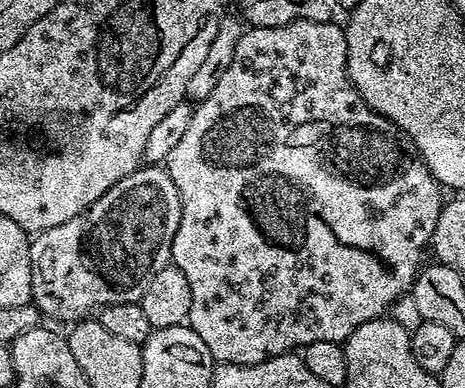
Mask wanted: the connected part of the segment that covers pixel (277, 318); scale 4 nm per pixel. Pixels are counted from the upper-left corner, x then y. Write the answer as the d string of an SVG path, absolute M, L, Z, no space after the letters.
M301 20L300 22L290 22L277 28L257 28L256 26L244 29L240 40L237 42L237 48L233 55L233 62L221 75L221 80L217 83L217 88L209 93L207 99L198 103L193 112L193 120L189 120L189 128L181 136L181 140L173 147L173 152L169 152L165 169L177 184L177 192L181 196L181 224L177 224L177 236L173 236L173 248L171 249L170 265L181 268L185 280L189 280L189 316L186 325L191 327L201 340L205 340L205 348L209 348L212 358L219 364L237 364L238 366L252 366L261 364L270 358L276 358L282 354L290 354L298 351L304 346L313 344L317 340L329 340L330 342L344 343L351 333L361 324L365 324L374 318L384 317L395 305L398 298L404 297L410 291L411 285L415 282L415 276L419 273L421 265L424 263L423 253L428 253L431 245L431 237L437 228L437 216L443 210L445 201L444 187L433 176L433 172L425 164L425 160L419 154L419 149L415 147L415 141L408 134L401 132L393 120L381 116L374 110L366 100L357 92L357 88L351 82L351 77L347 74L347 31L342 25L338 26L338 21L330 22L310 22Z

